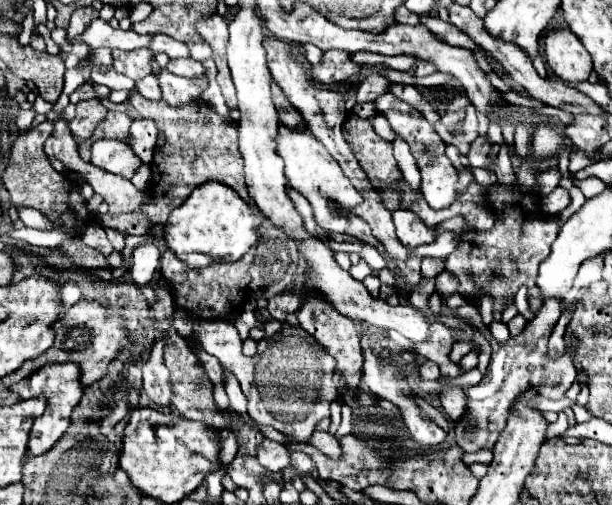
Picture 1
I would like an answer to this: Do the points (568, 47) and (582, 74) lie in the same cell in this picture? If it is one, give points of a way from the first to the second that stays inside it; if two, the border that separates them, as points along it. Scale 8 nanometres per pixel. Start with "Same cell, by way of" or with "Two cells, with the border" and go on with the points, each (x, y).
Same cell, by way of (578, 61)

